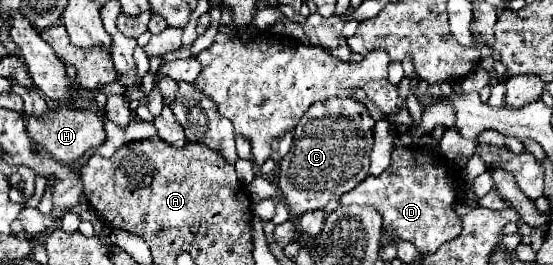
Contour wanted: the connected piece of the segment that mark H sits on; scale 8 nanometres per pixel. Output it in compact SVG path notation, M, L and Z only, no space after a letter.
M67 107L51 109L47 123L41 123L35 117L31 117L27 123L27 133L41 151L47 151L53 159L61 161L63 165L73 165L77 159L83 157L83 153L87 149L95 149L105 143L101 115L97 115L93 111L77 111L77 109L67 109Z

